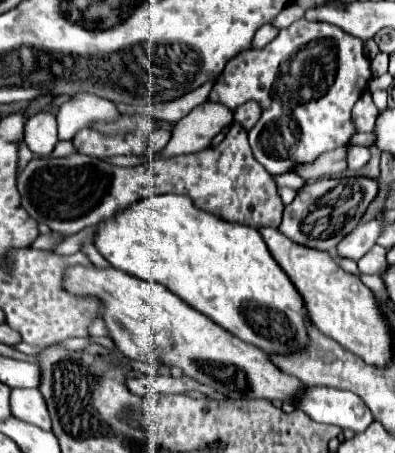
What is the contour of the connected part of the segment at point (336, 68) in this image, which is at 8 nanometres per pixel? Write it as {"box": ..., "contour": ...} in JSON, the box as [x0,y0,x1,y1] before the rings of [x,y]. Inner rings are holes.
{"box":[210,18,372,174],"contour":[[[302,18],[288,28],[282,28],[270,44],[272,46],[265,46],[261,50],[245,50],[230,58],[210,92],[210,100],[220,102],[230,110],[236,110],[236,106],[248,100],[256,100],[262,106],[262,126],[252,126],[248,130],[254,158],[270,174],[286,174],[292,172],[298,164],[312,162],[322,152],[348,144],[350,136],[356,132],[354,124],[350,122],[350,110],[366,90],[372,72],[370,58],[364,54],[362,42],[350,34],[344,34],[338,26],[332,24],[306,22]]]}

